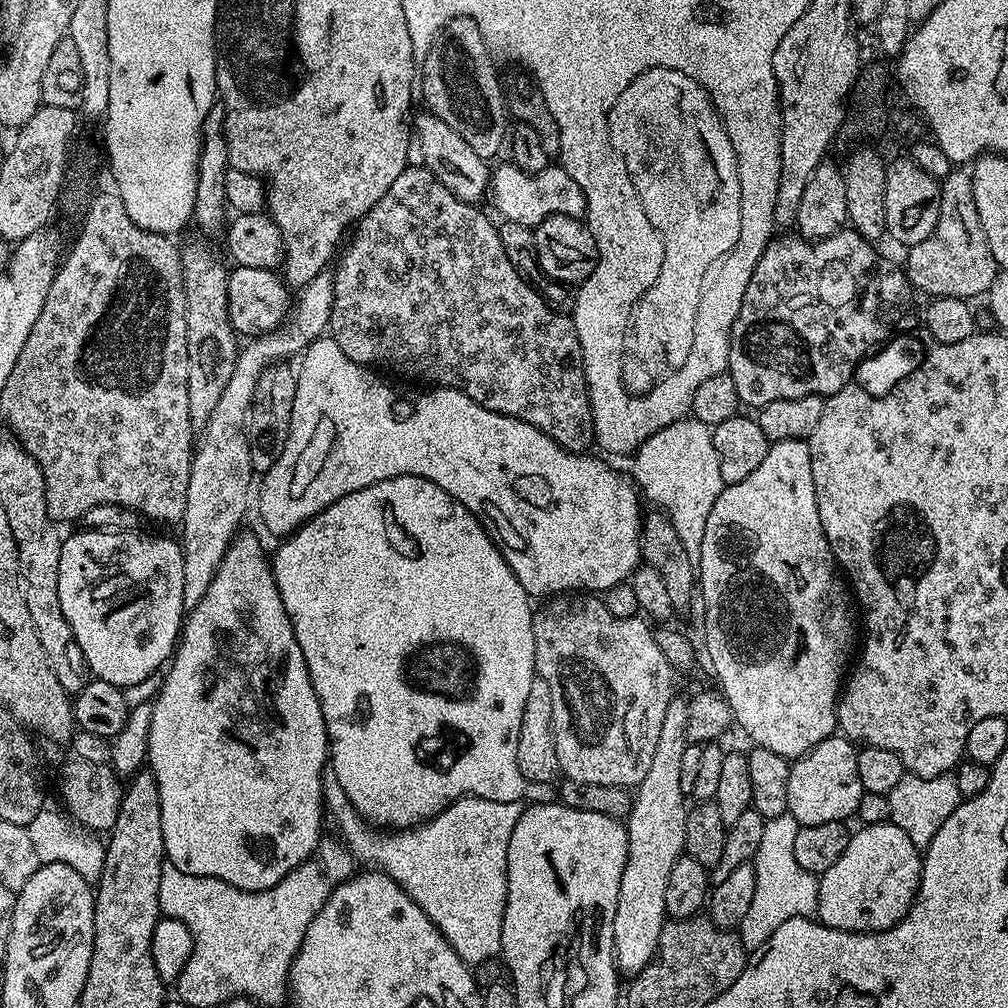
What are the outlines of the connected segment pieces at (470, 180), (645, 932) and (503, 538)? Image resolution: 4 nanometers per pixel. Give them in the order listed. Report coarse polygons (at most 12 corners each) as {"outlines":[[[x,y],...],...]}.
{"outlines":[[[427,110],[414,140],[428,168],[462,202],[479,205],[490,164]],[[674,698],[626,817],[616,967],[656,958],[685,855],[688,700]],[[299,357],[260,520],[395,476],[494,533],[529,597],[642,560],[641,493],[464,392]]]}

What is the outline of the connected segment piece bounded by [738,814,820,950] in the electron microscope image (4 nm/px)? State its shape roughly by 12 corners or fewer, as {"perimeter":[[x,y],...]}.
{"perimeter":[[764,822],[754,898],[738,929],[761,948],[790,918],[816,916],[817,877],[794,859],[800,825]]}

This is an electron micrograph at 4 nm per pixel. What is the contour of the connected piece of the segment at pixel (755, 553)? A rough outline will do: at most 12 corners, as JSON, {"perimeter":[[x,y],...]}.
{"perimeter":[[807,440],[721,490],[704,644],[753,745],[837,731],[845,577]]}

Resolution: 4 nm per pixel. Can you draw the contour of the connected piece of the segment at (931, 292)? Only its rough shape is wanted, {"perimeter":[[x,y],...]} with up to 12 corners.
{"perimeter":[[972,173],[940,181],[938,226],[907,249],[925,297],[983,297],[997,274]]}

